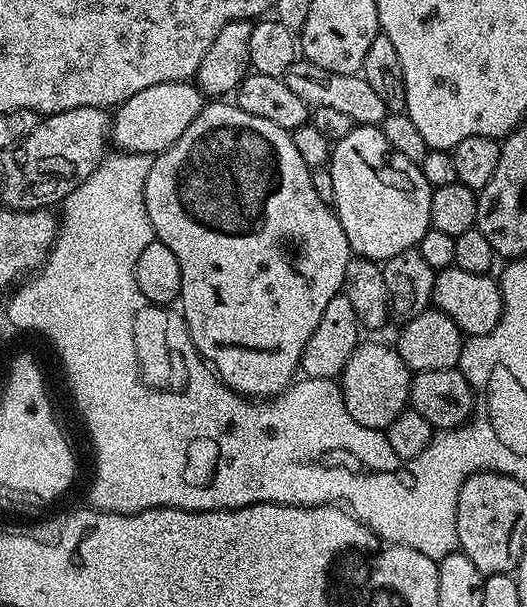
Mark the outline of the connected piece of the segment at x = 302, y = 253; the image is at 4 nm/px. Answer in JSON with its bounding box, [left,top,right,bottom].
[145,100,351,400]

